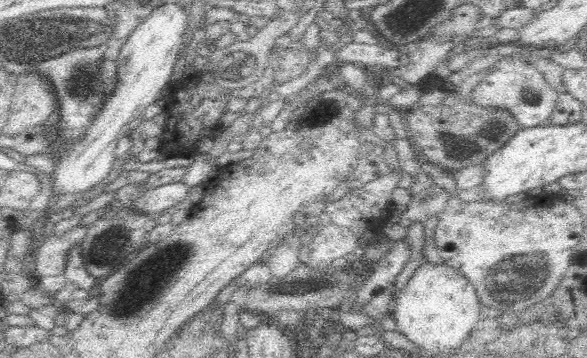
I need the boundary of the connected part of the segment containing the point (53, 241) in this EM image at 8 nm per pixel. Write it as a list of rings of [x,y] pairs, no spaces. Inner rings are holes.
[[[78,224],[61,235],[47,235],[39,246],[35,246],[35,279],[63,276],[67,268],[68,252],[80,246],[93,224]]]

